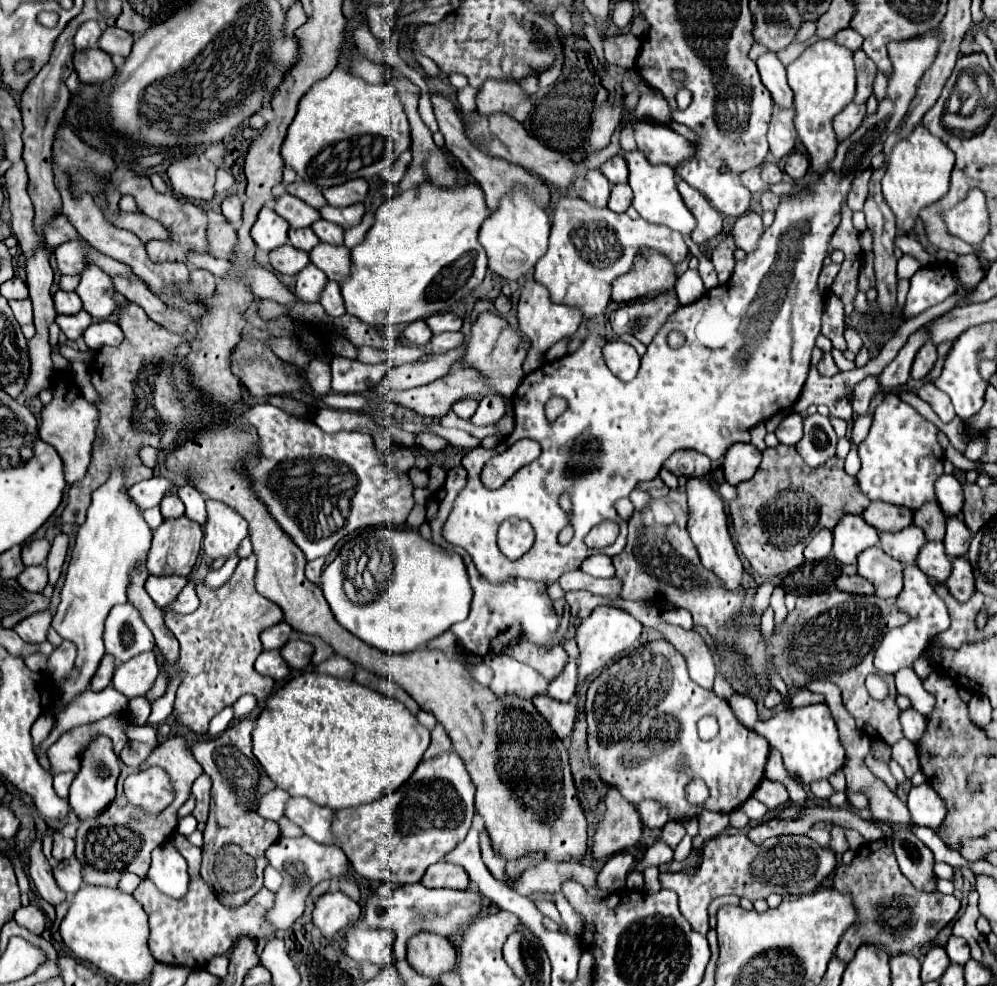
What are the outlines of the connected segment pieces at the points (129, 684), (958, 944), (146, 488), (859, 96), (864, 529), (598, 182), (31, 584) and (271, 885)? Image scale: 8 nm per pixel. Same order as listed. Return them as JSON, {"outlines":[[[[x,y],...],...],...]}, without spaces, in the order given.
{"outlines":[[[[152,651],[140,653],[140,655],[132,657],[130,661],[122,663],[114,671],[112,685],[116,687],[116,691],[126,695],[128,699],[140,697],[152,689],[158,673],[160,673],[160,669],[158,669],[156,655]]],[[[950,937],[948,939],[948,945],[946,945],[946,953],[950,957],[952,963],[958,963],[958,965],[966,965],[966,961],[970,959],[970,949],[966,945],[966,941],[962,937]]],[[[152,477],[148,481],[140,481],[128,489],[128,495],[136,505],[146,511],[150,507],[158,507],[162,497],[174,489],[174,481],[168,477]]],[[[864,51],[854,53],[854,65],[856,65],[856,103],[866,103],[866,99],[872,95],[872,81],[876,75],[876,65],[866,57]]],[[[842,515],[834,527],[834,557],[840,563],[856,563],[858,553],[878,543],[878,531],[862,515]]],[[[598,169],[586,171],[574,181],[574,193],[594,207],[606,207],[610,197],[610,183]]],[[[44,565],[40,567],[26,567],[18,577],[16,581],[22,585],[22,589],[30,591],[30,593],[40,593],[44,587],[46,587],[46,581],[48,581],[48,573],[44,569]]],[[[268,865],[268,867],[264,869],[264,887],[270,889],[270,891],[276,891],[280,885],[282,885],[282,877],[280,877],[280,873],[278,873],[274,867]]]]}

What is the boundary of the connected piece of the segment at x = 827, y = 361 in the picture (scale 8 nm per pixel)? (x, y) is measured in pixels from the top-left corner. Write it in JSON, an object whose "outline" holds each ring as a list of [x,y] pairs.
{"outline":[[[824,353],[824,359],[818,363],[818,371],[822,376],[833,376],[838,373],[838,367],[830,353]]]}

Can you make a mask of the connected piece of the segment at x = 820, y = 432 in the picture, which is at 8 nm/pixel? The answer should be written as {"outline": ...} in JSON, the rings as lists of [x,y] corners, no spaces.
{"outline":[[[818,413],[804,417],[804,437],[798,441],[796,451],[808,467],[820,467],[832,459],[836,455],[836,443],[838,437],[828,417],[822,417]]]}

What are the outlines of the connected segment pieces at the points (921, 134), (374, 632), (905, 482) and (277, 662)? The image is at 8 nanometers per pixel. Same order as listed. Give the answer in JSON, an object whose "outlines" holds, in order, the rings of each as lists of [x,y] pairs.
{"outlines":[[[[916,125],[916,129],[908,137],[894,145],[892,153],[888,155],[886,175],[882,179],[882,195],[896,215],[898,229],[912,229],[918,211],[930,203],[936,203],[948,193],[952,167],[954,153],[948,149],[948,145],[944,145],[944,141],[940,141],[940,137],[932,135],[924,125]]],[[[380,527],[372,529],[372,537],[392,553],[392,573],[388,573],[388,581],[384,581],[384,593],[380,593],[380,597],[372,597],[372,601],[368,601],[368,531],[346,541],[336,559],[322,571],[320,587],[336,621],[344,629],[382,651],[408,653],[468,617],[472,587],[458,553],[440,549],[414,529]]],[[[886,393],[886,401],[876,407],[870,433],[858,445],[858,455],[862,459],[862,469],[856,475],[858,485],[870,499],[904,505],[908,509],[918,509],[924,501],[934,499],[934,481],[942,475],[944,465],[944,449],[938,443],[938,429],[936,425],[926,421],[914,407],[904,403],[896,393]]],[[[262,651],[256,659],[256,671],[272,679],[284,679],[290,669],[278,651]]]]}

